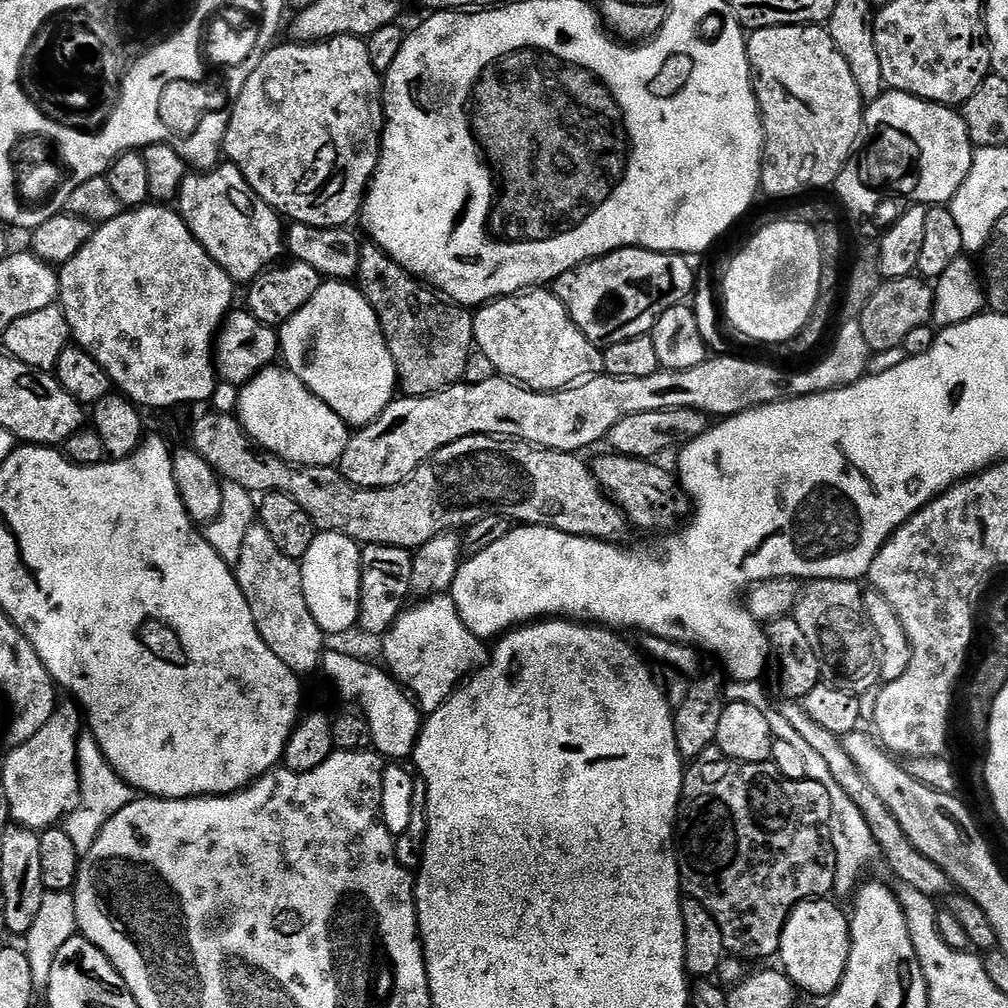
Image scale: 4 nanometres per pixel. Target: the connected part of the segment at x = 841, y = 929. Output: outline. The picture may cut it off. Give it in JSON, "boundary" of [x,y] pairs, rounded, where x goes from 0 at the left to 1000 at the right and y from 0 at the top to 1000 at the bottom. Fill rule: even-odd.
{"boundary":[[[814,891],[793,897],[782,909],[772,945],[773,959],[787,977],[795,985],[803,984],[804,987],[814,990],[824,988],[835,974],[843,946],[842,910],[838,906],[836,909],[823,894],[825,893]]]}

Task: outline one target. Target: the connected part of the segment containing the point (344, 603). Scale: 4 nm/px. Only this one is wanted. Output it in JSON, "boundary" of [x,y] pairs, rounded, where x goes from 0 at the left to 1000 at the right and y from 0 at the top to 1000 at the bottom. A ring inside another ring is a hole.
{"boundary":[[[317,528],[311,531],[308,542],[303,546],[302,551],[297,553],[296,563],[298,564],[298,581],[304,601],[308,605],[310,615],[316,621],[318,627],[345,627],[354,622],[357,613],[357,573],[358,568],[352,567],[347,561],[341,557],[341,552],[349,552],[355,548],[355,541],[352,536],[341,532],[337,528]]]}

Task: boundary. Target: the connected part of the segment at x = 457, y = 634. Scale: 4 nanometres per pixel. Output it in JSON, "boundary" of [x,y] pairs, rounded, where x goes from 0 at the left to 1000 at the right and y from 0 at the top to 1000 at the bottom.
{"boundary":[[[447,590],[426,591],[416,598],[406,607],[405,604],[398,606],[381,628],[380,658],[389,674],[408,691],[418,707],[424,708],[441,698],[461,672],[477,658],[478,635],[457,619]]]}

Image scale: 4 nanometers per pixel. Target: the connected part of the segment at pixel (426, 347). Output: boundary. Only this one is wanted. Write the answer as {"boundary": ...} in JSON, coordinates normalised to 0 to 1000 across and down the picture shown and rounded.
{"boundary":[[[362,245],[358,249],[356,268],[353,282],[357,290],[365,298],[365,302],[372,308],[376,317],[377,327],[384,339],[388,351],[390,366],[394,372],[394,380],[398,388],[404,393],[428,393],[438,386],[453,380],[462,365],[460,349],[462,341],[466,341],[469,331],[467,318],[459,317],[450,310],[449,305],[441,299],[435,299],[436,295],[428,289],[416,291],[416,283],[406,275],[401,267],[386,258],[376,246]]]}

